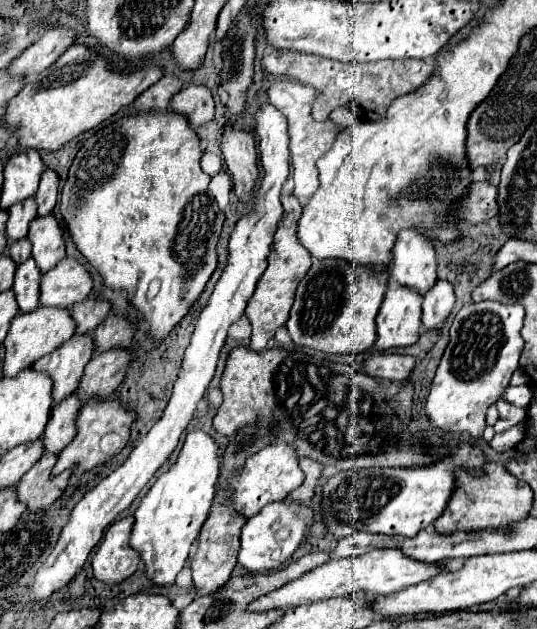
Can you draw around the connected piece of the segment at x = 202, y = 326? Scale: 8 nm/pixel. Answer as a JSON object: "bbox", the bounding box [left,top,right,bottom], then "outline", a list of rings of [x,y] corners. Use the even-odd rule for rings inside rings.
{"bbox":[29,106,291,600],"outline":[[[259,106],[255,116],[255,136],[259,138],[259,154],[261,154],[261,168],[263,168],[263,182],[255,194],[253,200],[253,208],[251,212],[241,218],[231,234],[231,242],[229,242],[229,260],[227,266],[205,306],[205,310],[201,312],[191,342],[185,350],[183,356],[183,364],[181,364],[181,372],[173,384],[173,394],[171,400],[167,404],[167,408],[163,410],[163,416],[153,424],[153,428],[141,438],[141,442],[133,448],[133,452],[129,454],[129,458],[125,460],[125,464],[121,464],[117,470],[113,470],[105,480],[101,480],[93,490],[89,490],[73,508],[69,522],[65,524],[59,542],[55,544],[53,552],[49,554],[49,558],[43,562],[43,566],[39,568],[33,584],[29,586],[29,600],[45,600],[49,598],[55,590],[67,586],[71,582],[71,578],[83,568],[89,552],[97,546],[97,542],[101,540],[103,532],[107,530],[107,526],[111,526],[111,522],[125,510],[129,508],[129,504],[137,498],[137,494],[141,492],[141,488],[151,480],[151,476],[155,474],[155,470],[169,458],[169,454],[177,448],[179,438],[183,434],[183,430],[187,428],[187,424],[193,418],[193,412],[197,410],[199,400],[203,398],[215,368],[217,368],[217,358],[219,352],[225,344],[229,326],[235,324],[247,308],[247,302],[251,300],[255,286],[261,278],[261,274],[265,272],[267,266],[267,254],[271,250],[271,242],[273,242],[273,232],[277,228],[277,222],[283,214],[281,208],[281,188],[283,182],[289,176],[289,158],[291,158],[291,150],[289,150],[289,134],[287,134],[287,118],[273,106]]]}

